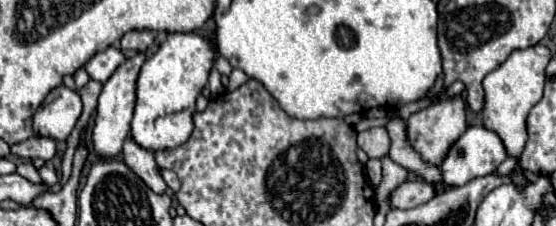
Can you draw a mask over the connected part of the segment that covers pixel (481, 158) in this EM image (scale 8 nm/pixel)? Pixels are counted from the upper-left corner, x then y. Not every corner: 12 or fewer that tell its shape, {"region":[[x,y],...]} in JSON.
{"region":[[469,127],[441,163],[467,185],[507,159],[497,133]]}

